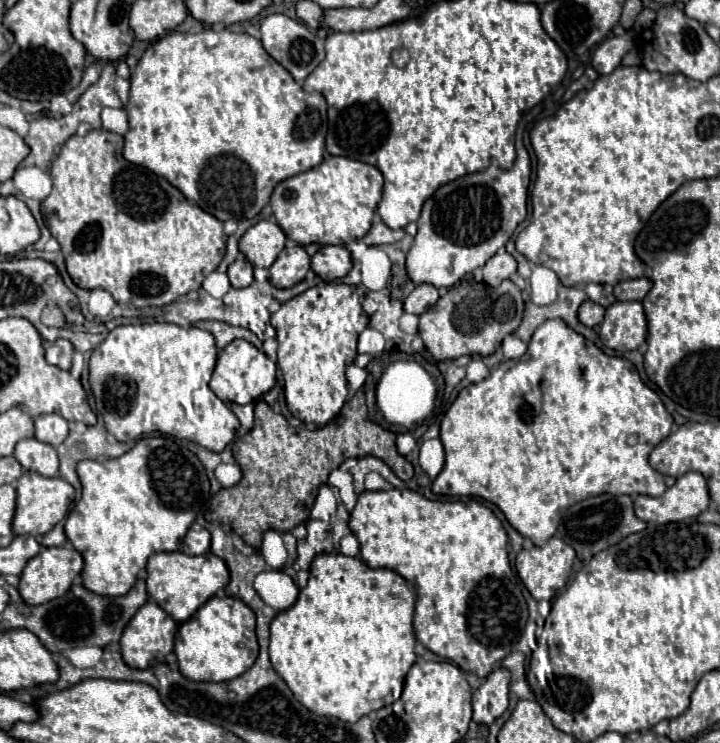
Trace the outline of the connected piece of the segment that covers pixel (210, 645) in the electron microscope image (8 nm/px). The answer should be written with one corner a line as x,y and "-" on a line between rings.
212,597
208,599
188,621
180,623
174,641
174,653
178,657
180,673
192,681
230,681
244,671
248,671
258,657
258,641
256,641
256,615
254,611
236,597

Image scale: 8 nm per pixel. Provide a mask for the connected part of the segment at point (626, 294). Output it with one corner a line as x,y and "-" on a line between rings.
646,277
628,279
628,281
620,281
614,287
614,295
618,301
642,301
650,287
652,287
652,281

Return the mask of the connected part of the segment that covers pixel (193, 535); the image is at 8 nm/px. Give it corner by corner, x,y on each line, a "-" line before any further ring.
192,527
182,543
182,551
186,555
202,555
210,549
210,533
204,527

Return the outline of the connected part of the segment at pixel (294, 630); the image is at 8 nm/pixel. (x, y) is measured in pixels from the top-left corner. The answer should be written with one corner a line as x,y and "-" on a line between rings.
322,553
316,555
312,565
310,565
310,579
308,585
304,589
300,589
300,595
296,599
296,603
286,609
280,611
274,621
270,623
270,661
274,671
286,681
286,685
290,687
290,691
294,693
294,697
312,713
316,715
324,715
324,717
336,717
340,721
346,723
356,723
360,717
370,715
372,711
378,711
386,705
392,705
400,693
402,693
402,685
404,685
404,677
408,673
408,669
416,663
416,653
414,653
414,645
416,645
416,637
414,637
414,629
412,629
412,617
414,617
414,591
412,587
404,581
404,577
400,577
398,573
392,573
390,569
370,569
368,565
364,565
362,559
358,557
346,557
340,553

